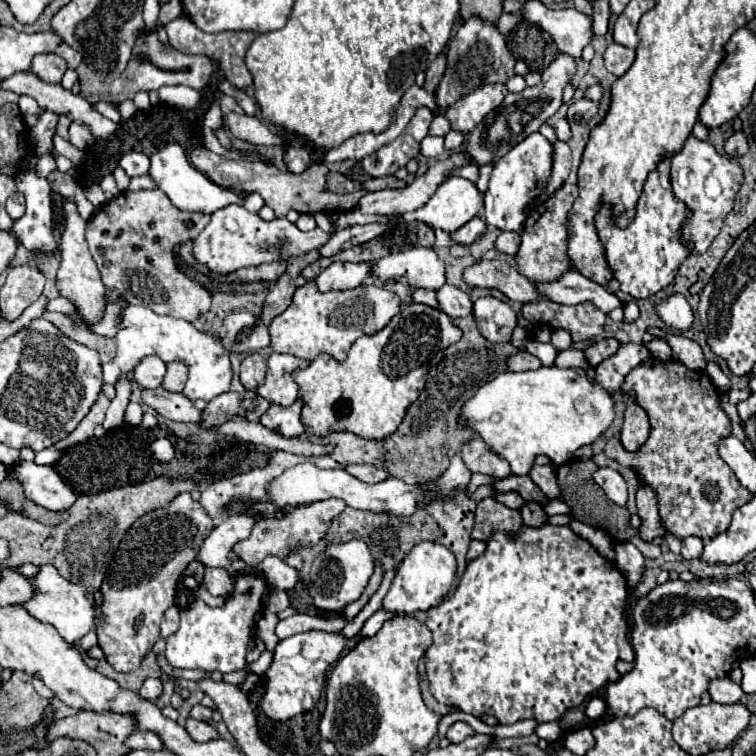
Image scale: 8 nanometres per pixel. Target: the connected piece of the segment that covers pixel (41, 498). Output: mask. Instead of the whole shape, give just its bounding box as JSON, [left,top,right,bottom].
[14,462,76,512]

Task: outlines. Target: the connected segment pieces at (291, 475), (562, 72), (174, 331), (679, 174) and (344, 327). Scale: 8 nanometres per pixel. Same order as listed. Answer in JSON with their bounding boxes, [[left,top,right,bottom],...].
[[264,462,430,516],[466,54,576,166],[102,304,232,402],[670,136,742,254],[270,282,400,360]]

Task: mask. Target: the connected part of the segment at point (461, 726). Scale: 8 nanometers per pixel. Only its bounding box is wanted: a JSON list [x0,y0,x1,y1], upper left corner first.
[448,722,476,742]

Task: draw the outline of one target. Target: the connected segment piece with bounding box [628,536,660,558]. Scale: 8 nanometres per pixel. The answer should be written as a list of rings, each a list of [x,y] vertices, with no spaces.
[[[638,536],[630,538],[628,542],[632,542],[646,558],[660,558],[660,546],[658,546],[658,544],[654,544],[654,542],[644,542],[644,540],[638,538]]]

